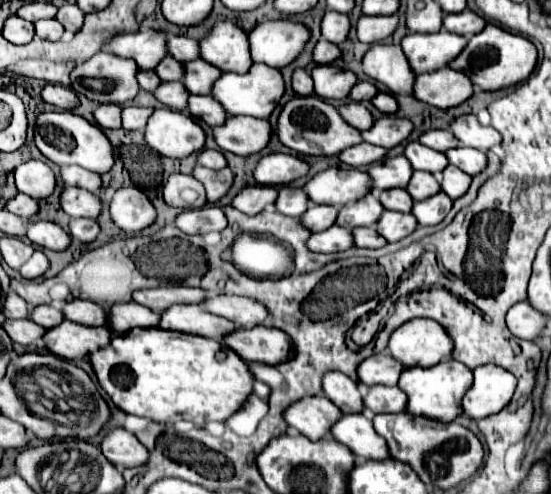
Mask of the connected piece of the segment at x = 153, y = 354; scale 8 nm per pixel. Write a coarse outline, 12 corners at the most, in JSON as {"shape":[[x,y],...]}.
{"shape":[[136,327],[88,355],[124,413],[220,421],[252,393],[216,339]]}

